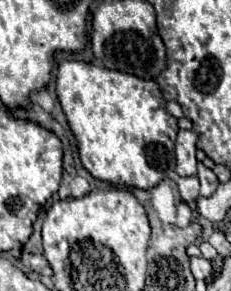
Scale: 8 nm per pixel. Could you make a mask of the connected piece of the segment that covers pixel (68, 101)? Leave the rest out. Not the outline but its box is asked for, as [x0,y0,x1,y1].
[57,60,177,190]

